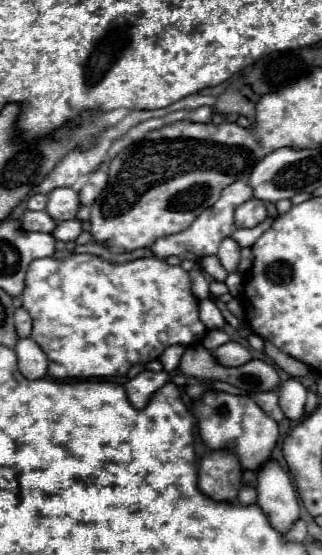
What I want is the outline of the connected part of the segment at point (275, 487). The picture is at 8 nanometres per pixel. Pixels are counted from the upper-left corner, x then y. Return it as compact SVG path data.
M267 459L257 471L257 503L271 525L281 533L299 519L299 501L293 481L275 459Z

